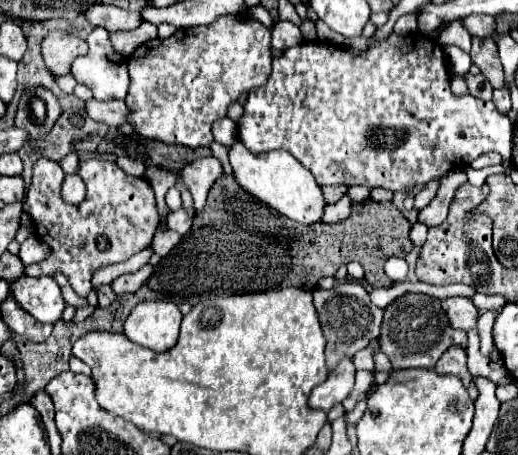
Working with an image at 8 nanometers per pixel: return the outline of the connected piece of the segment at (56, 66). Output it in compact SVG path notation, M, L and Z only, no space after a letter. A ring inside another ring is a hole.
M67 30L49 32L41 44L41 56L45 60L45 66L57 76L69 74L71 62L83 52L87 52L87 42L69 34Z

